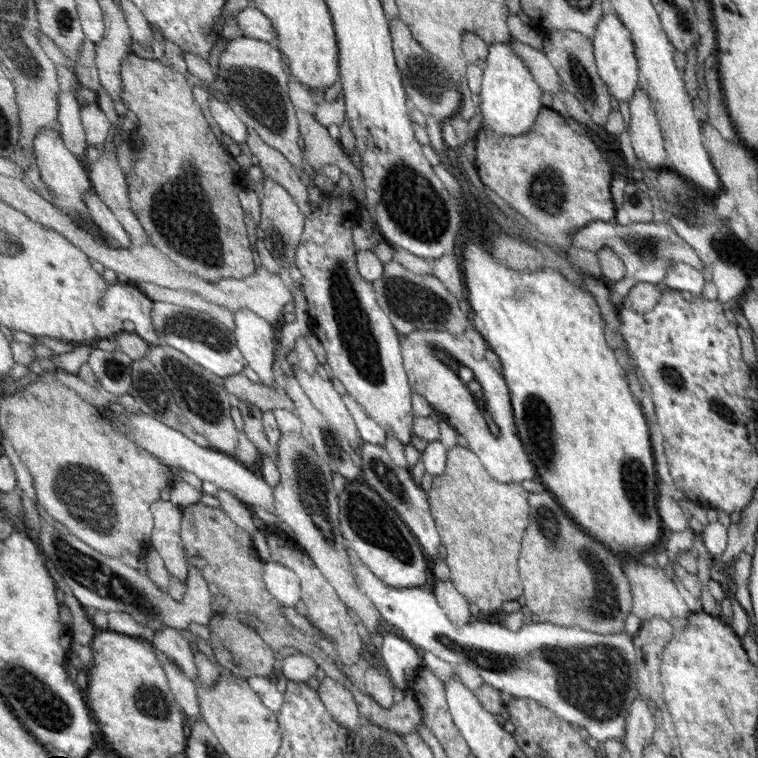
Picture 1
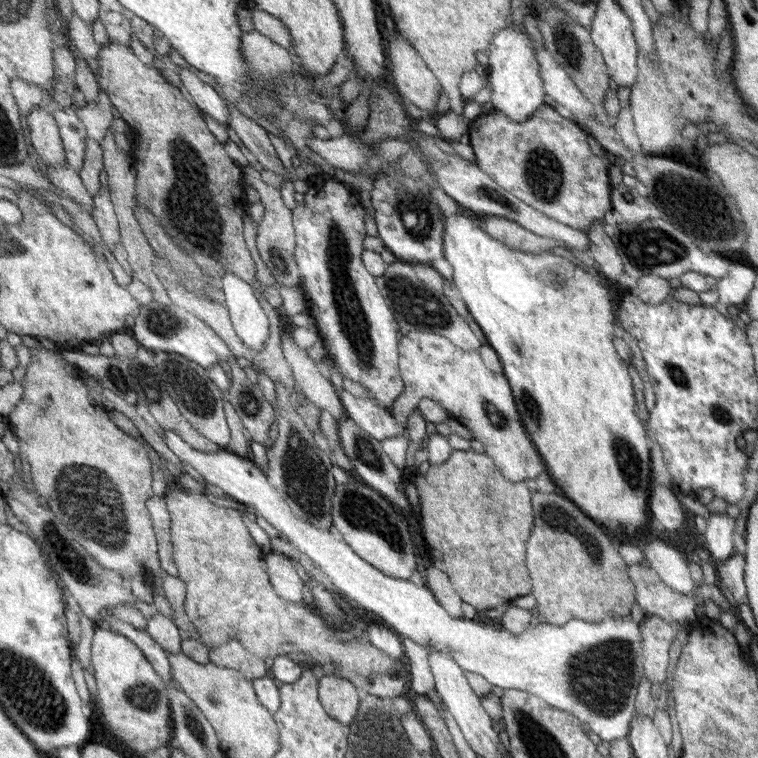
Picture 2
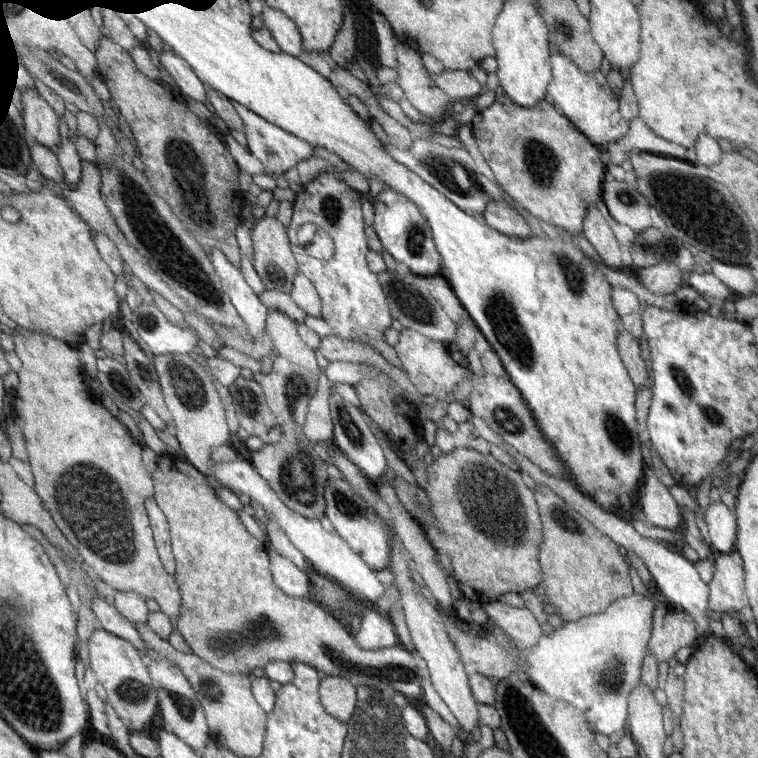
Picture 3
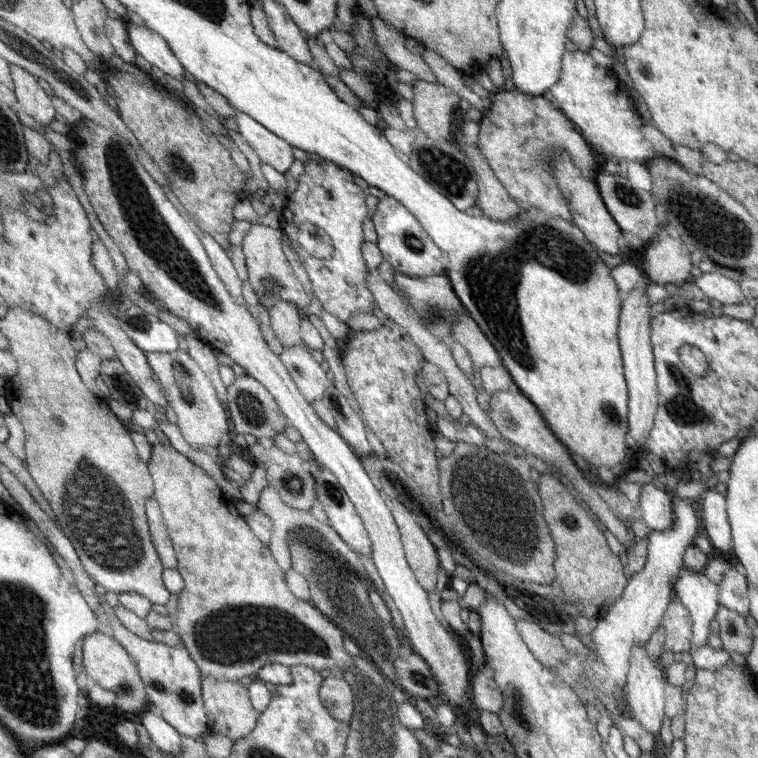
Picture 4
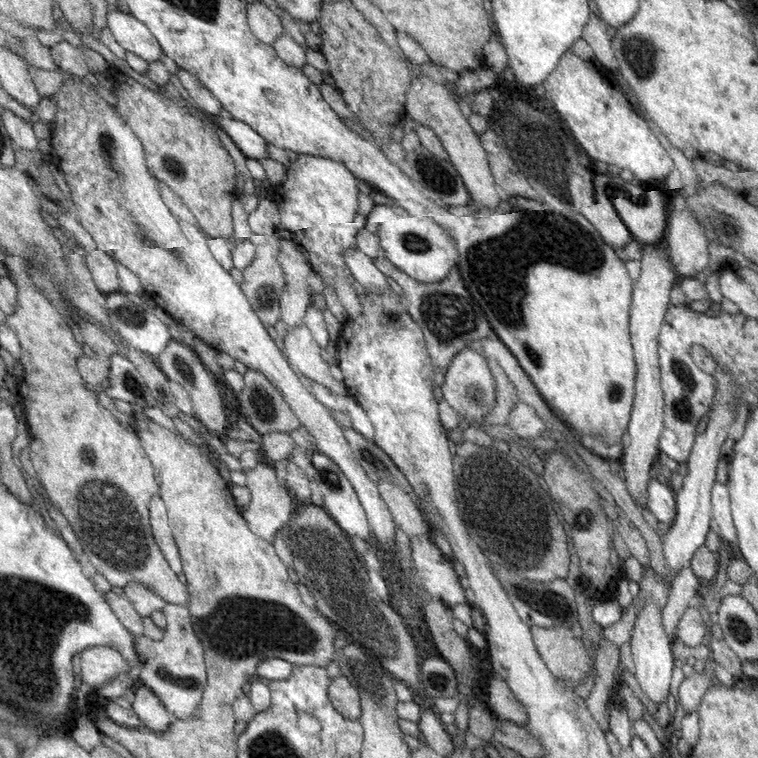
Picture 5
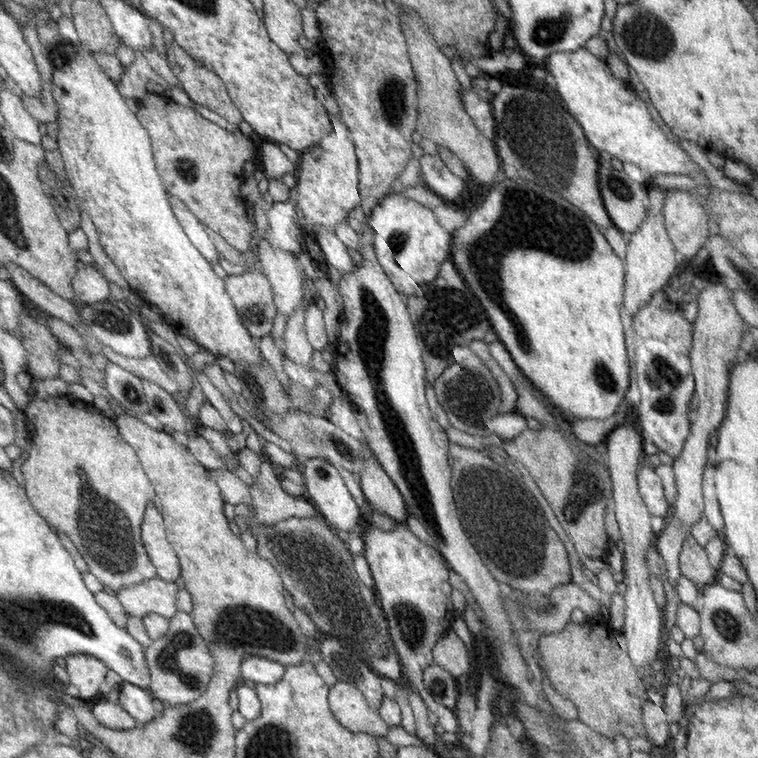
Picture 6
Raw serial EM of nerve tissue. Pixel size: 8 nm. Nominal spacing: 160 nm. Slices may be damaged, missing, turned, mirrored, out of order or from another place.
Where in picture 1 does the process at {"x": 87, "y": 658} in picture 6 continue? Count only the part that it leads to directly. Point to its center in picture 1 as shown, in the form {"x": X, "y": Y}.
{"x": 129, "y": 688}

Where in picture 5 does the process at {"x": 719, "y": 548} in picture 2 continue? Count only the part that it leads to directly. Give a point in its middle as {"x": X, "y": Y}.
{"x": 720, "y": 504}

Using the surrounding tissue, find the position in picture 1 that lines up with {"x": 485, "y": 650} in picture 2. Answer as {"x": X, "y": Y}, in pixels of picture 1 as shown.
{"x": 485, "y": 650}

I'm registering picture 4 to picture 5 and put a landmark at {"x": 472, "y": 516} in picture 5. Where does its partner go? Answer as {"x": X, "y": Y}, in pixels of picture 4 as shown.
{"x": 465, "y": 517}

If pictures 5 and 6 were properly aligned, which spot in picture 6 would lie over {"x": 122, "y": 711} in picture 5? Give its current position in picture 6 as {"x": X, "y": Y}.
{"x": 119, "y": 718}

